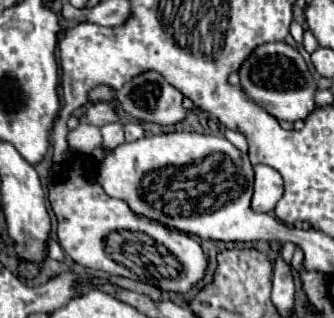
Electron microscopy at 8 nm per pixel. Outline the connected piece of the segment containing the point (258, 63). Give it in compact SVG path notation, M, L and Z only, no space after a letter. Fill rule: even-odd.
M283 41L259 45L243 61L237 75L241 79L241 87L243 87L245 95L279 121L305 119L315 107L315 103L313 103L313 95L317 91L315 77L309 73L307 63L301 57L301 53Z

